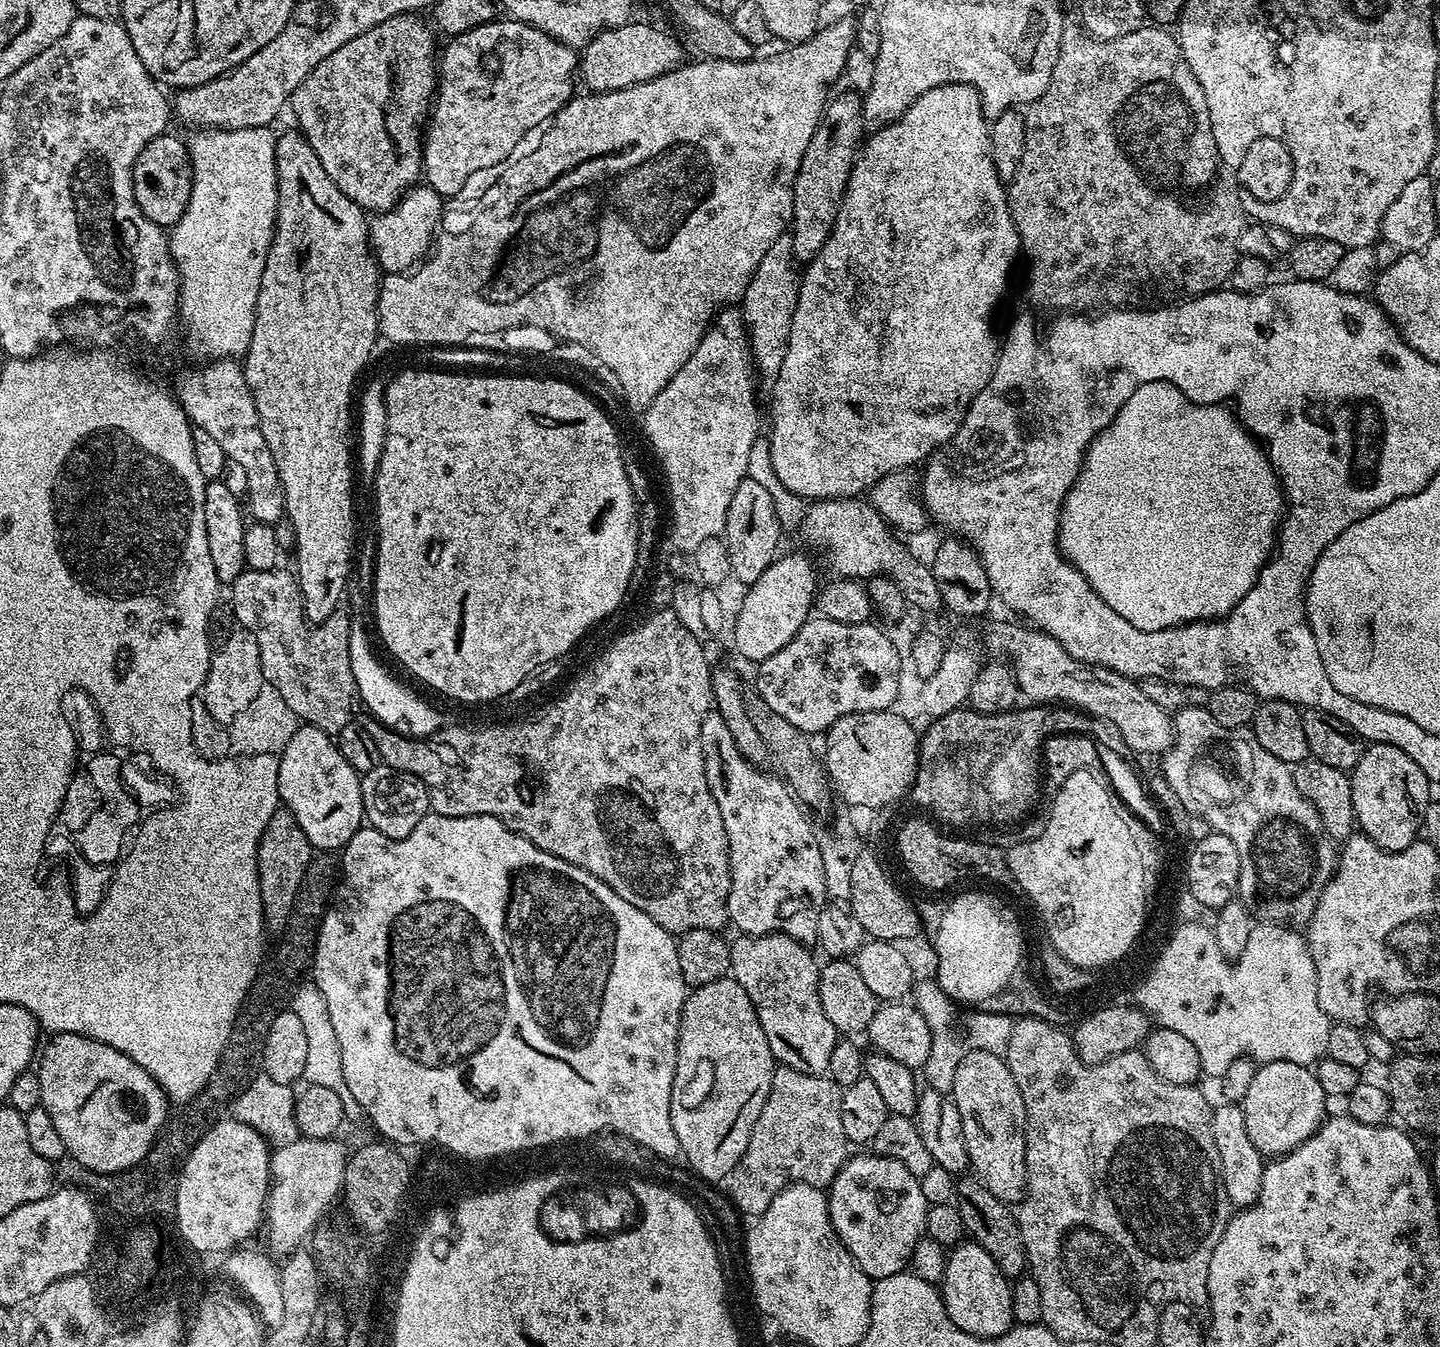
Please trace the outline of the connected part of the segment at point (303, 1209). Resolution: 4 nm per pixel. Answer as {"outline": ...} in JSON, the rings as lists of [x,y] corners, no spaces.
{"outline":[[[299,1138],[289,1145],[277,1147],[271,1153],[272,1179],[268,1190],[268,1203],[264,1206],[266,1232],[268,1228],[268,1244],[273,1253],[287,1254],[297,1251],[304,1239],[311,1237],[317,1231],[320,1219],[328,1212],[332,1203],[337,1203],[344,1187],[344,1167],[348,1161],[349,1153],[339,1144],[339,1139],[310,1140]]]}

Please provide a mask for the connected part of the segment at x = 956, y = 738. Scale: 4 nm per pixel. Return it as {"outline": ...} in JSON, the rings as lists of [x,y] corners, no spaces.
{"outline":[[[1024,706],[1009,712],[988,716],[967,707],[939,717],[920,736],[920,762],[938,764],[944,768],[948,778],[980,778],[980,792],[996,792],[996,802],[1004,802],[1004,816],[1009,822],[1016,819],[1036,800],[1036,791],[1042,788],[1042,745],[1049,736],[1076,734],[1076,728],[1088,726],[1087,715],[1067,706]]]}

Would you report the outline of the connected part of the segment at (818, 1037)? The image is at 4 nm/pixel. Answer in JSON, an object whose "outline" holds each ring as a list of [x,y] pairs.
{"outline":[[[775,932],[765,936],[737,935],[730,944],[731,979],[738,981],[742,990],[750,994],[750,1002],[754,1002],[754,1010],[758,1014],[758,1022],[762,1022],[762,1030],[766,1034],[766,1042],[770,1042],[772,1056],[783,1067],[793,1068],[802,1074],[822,1076],[830,1066],[830,1054],[834,1054],[838,1043],[838,1033],[834,1022],[826,1018],[822,1011],[822,998],[818,998],[818,982],[821,965],[812,957],[813,949],[809,945],[790,938],[785,932]]]}

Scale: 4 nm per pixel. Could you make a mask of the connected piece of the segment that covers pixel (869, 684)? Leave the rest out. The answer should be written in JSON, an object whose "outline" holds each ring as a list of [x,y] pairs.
{"outline":[[[816,614],[802,625],[798,630],[798,634],[794,634],[794,638],[790,642],[786,642],[786,646],[782,646],[782,650],[778,650],[778,654],[770,654],[770,658],[759,661],[756,672],[756,681],[754,687],[760,693],[760,697],[766,702],[766,706],[770,706],[770,710],[774,710],[774,714],[782,714],[782,718],[786,718],[786,722],[790,722],[790,726],[798,726],[798,730],[809,734],[827,733],[830,725],[838,722],[838,718],[842,718],[846,714],[854,714],[855,712],[882,712],[888,710],[894,702],[895,695],[898,694],[899,680],[902,673],[902,659],[898,650],[895,649],[891,635],[887,631],[885,633],[880,628],[875,628],[875,623],[867,624],[847,624],[846,622],[834,622],[830,618]]]}

